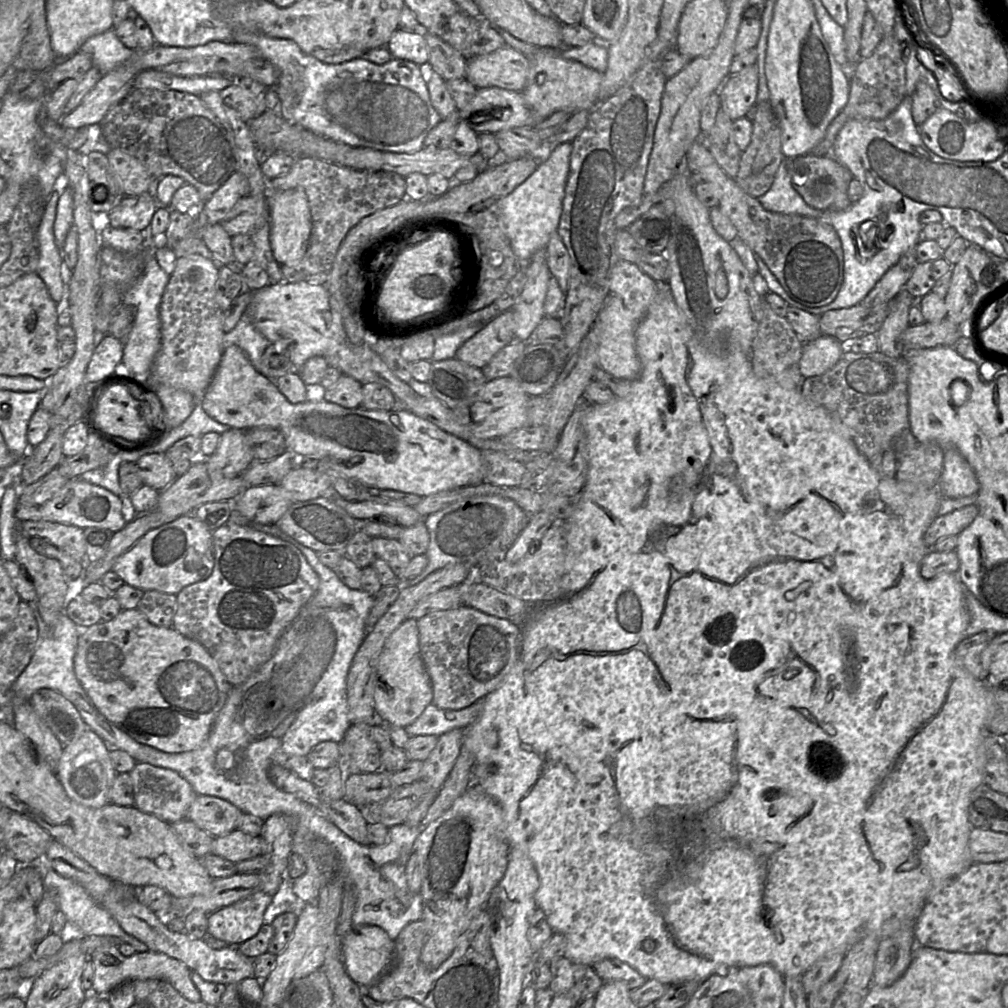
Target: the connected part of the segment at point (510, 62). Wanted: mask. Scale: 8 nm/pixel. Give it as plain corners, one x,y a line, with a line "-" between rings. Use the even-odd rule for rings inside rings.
508,45
467,60
466,79
477,89
497,87
521,92
530,69
528,59

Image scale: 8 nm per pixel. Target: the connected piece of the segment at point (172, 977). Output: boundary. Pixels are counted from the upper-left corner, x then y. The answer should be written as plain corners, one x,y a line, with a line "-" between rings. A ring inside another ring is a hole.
104,944
90,954
89,959
94,966
92,994
107,996
112,990
131,980
160,979
169,982
187,1000
202,1001
201,994
191,979
191,970
182,961
153,951
136,951
132,956
126,957
119,951
118,944

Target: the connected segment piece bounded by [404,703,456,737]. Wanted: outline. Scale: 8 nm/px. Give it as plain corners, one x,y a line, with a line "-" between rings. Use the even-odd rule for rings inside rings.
430,703
412,724
404,727
405,732
410,737
420,735
440,737
442,734
455,729
449,724
454,718
445,716
446,713
454,713
454,711
456,710
442,710

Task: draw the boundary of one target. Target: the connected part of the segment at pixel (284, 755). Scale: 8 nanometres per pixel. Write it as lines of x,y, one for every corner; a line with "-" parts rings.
236,509
231,512
228,520
293,543
315,570
320,583
314,596
301,608
296,618
281,635
271,658
245,682
231,686
209,736
199,747
182,753
163,752
135,741
99,712
75,675
74,657
81,629
66,613
60,614
55,626
51,628
51,634
40,638
29,664
11,687
11,699
29,701
41,688
55,690
75,706
88,728
102,738
110,748
126,751
137,762
176,771
191,785
197,795
215,796
227,800
243,813
252,814
264,821
272,814
284,814
290,817
293,822
291,852
299,854
306,864
306,872
291,882
291,892
300,901
308,904
315,903
320,890
331,881
341,881
344,885
351,885
356,893
356,907
352,915
353,926
374,925
383,929
392,940
395,940
405,926
418,921
422,916
423,904
420,892
412,892
406,878
407,861
417,836
422,832
421,824
394,825
389,828
388,841
384,845
361,845
324,818
315,807
291,793
278,789
267,775
268,768
272,764
278,764
297,776
310,780
310,763
307,759
309,752
320,742
340,743
343,740
352,724
347,700
347,676
352,660
367,634
366,619
373,606
373,597
363,590
350,589
344,585
334,570
319,560
317,552
284,533
276,524
252,522

